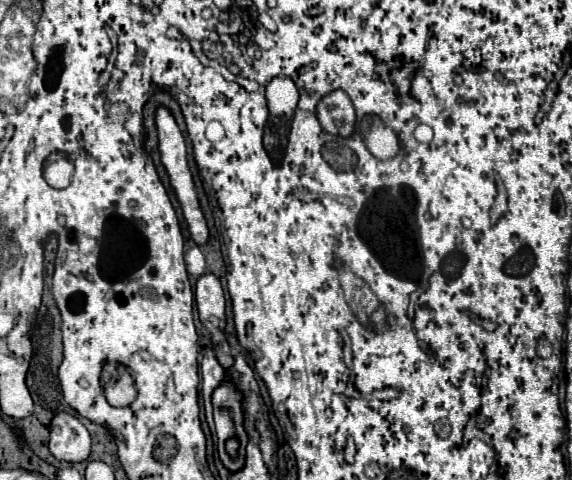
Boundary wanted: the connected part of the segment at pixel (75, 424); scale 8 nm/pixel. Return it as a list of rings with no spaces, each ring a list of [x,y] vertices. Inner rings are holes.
[[[62,412],[52,418],[48,446],[58,460],[84,462],[92,452],[92,438],[76,416]]]

